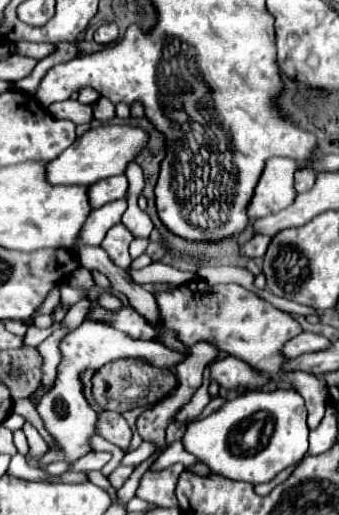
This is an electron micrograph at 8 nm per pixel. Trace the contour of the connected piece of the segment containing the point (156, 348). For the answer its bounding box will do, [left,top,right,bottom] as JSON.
[36,321,186,469]

